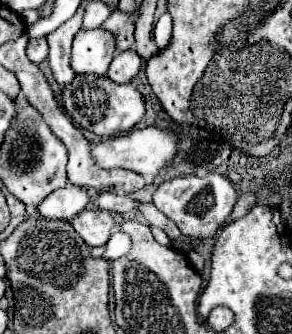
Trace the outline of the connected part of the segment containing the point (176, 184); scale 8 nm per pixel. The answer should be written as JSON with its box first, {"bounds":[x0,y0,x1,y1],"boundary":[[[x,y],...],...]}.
{"bounds":[153,173,239,241],"boundary":[[[209,173],[205,177],[177,177],[161,183],[153,193],[153,205],[161,213],[165,213],[167,219],[175,221],[185,237],[207,241],[217,235],[221,225],[225,225],[237,203],[237,197],[239,195],[227,177],[219,173]]]}

